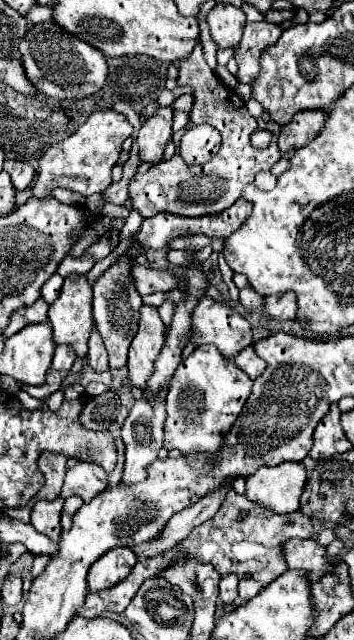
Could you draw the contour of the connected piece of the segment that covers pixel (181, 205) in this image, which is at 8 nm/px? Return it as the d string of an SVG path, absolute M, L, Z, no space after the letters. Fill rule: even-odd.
M197 47L197 51L193 51L193 55L189 59L185 59L185 63L179 65L177 85L179 87L189 85L193 89L193 93L191 93L193 109L189 113L189 124L173 135L175 155L171 161L163 161L163 163L151 167L147 173L133 177L131 185L129 185L133 207L143 217L153 217L155 213L161 213L161 211L181 215L181 217L201 217L201 215L213 215L217 211L225 211L225 207L231 207L241 197L245 185L253 183L253 179L259 171L271 171L271 167L281 159L281 151L277 147L277 135L279 135L281 125L277 125L275 121L267 123L263 119L255 119L253 115L249 115L249 111L247 111L243 99L237 95L237 91L223 85L217 79L217 75L209 69L201 47ZM199 123L217 127L223 135L223 143L221 143L221 151L215 155L215 159L211 159L205 165L191 167L181 159L179 145L190 125L199 125ZM255 129L269 129L273 133L273 141L267 149L251 147L249 135Z

